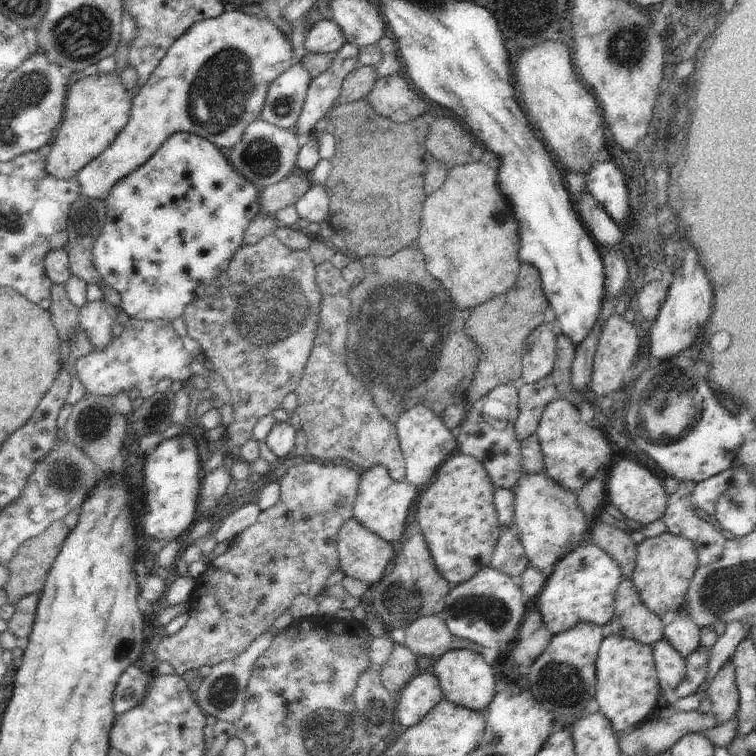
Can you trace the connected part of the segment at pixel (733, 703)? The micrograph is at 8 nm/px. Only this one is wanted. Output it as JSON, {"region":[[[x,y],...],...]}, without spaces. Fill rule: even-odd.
{"region":[[[732,661],[726,662],[708,689],[711,700],[711,713],[716,718],[716,724],[721,725],[735,718],[739,709],[739,692],[735,681],[736,667]]]}

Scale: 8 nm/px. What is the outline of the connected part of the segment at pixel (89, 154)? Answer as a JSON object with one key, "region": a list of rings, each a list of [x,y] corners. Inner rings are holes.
{"region":[[[116,70],[110,74],[90,75],[80,80],[74,78],[66,95],[62,122],[51,142],[52,150],[46,163],[46,172],[58,179],[68,179],[77,174],[89,162],[100,156],[130,118],[133,97],[122,83]]]}

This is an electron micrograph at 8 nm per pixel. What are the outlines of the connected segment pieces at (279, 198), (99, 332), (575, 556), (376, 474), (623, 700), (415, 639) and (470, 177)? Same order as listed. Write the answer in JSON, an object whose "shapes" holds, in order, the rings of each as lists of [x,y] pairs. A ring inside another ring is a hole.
{"shapes":[[[[295,170],[284,180],[272,184],[259,194],[259,212],[274,217],[287,206],[295,205],[310,188],[310,175]]],[[[106,299],[86,302],[79,310],[79,323],[90,339],[92,348],[104,350],[112,342],[112,328],[119,310]]],[[[582,542],[576,549],[569,552],[564,558],[561,558],[548,571],[546,584],[534,604],[538,612],[542,615],[542,620],[546,624],[546,628],[553,635],[568,632],[578,622],[594,623],[598,626],[604,626],[604,624],[612,620],[612,615],[615,611],[616,591],[622,579],[623,576],[622,572],[620,572],[618,562],[608,552],[604,552],[600,546],[592,542]]],[[[376,464],[374,468],[368,468],[360,475],[353,516],[370,532],[381,536],[389,543],[396,544],[404,536],[406,525],[411,516],[410,506],[418,499],[419,490],[405,480],[394,482],[388,468],[382,464]]],[[[614,634],[604,637],[596,661],[594,699],[615,731],[634,729],[648,718],[657,703],[663,703],[658,680],[652,646]]],[[[440,613],[418,618],[405,630],[405,645],[422,656],[439,659],[450,650],[468,649],[482,654],[484,649],[472,640],[452,634]]],[[[498,158],[490,164],[472,160],[455,166],[448,171],[445,183],[424,202],[418,248],[426,256],[428,272],[442,282],[456,306],[466,308],[466,312],[508,292],[518,280],[518,222],[498,190],[498,168]]]]}

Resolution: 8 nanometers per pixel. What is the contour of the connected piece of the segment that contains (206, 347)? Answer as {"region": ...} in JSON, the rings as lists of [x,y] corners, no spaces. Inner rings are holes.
{"region":[[[265,236],[258,244],[242,245],[242,248],[230,258],[228,268],[224,270],[218,278],[214,278],[212,284],[206,288],[206,292],[204,292],[200,298],[194,300],[192,304],[188,304],[186,310],[184,310],[184,314],[182,314],[182,318],[187,326],[188,335],[194,338],[203,348],[203,358],[215,372],[218,372],[222,376],[230,391],[230,396],[232,396],[229,402],[232,405],[234,420],[227,428],[227,447],[231,450],[237,451],[241,446],[244,446],[244,443],[248,442],[248,439],[251,438],[254,427],[260,418],[271,415],[274,410],[281,408],[284,398],[298,388],[298,383],[302,378],[304,367],[306,366],[312,347],[314,346],[314,339],[320,324],[322,294],[316,282],[315,267],[312,258],[310,258],[309,251],[292,250],[292,248],[284,246],[284,244],[278,240],[278,237]]]}

